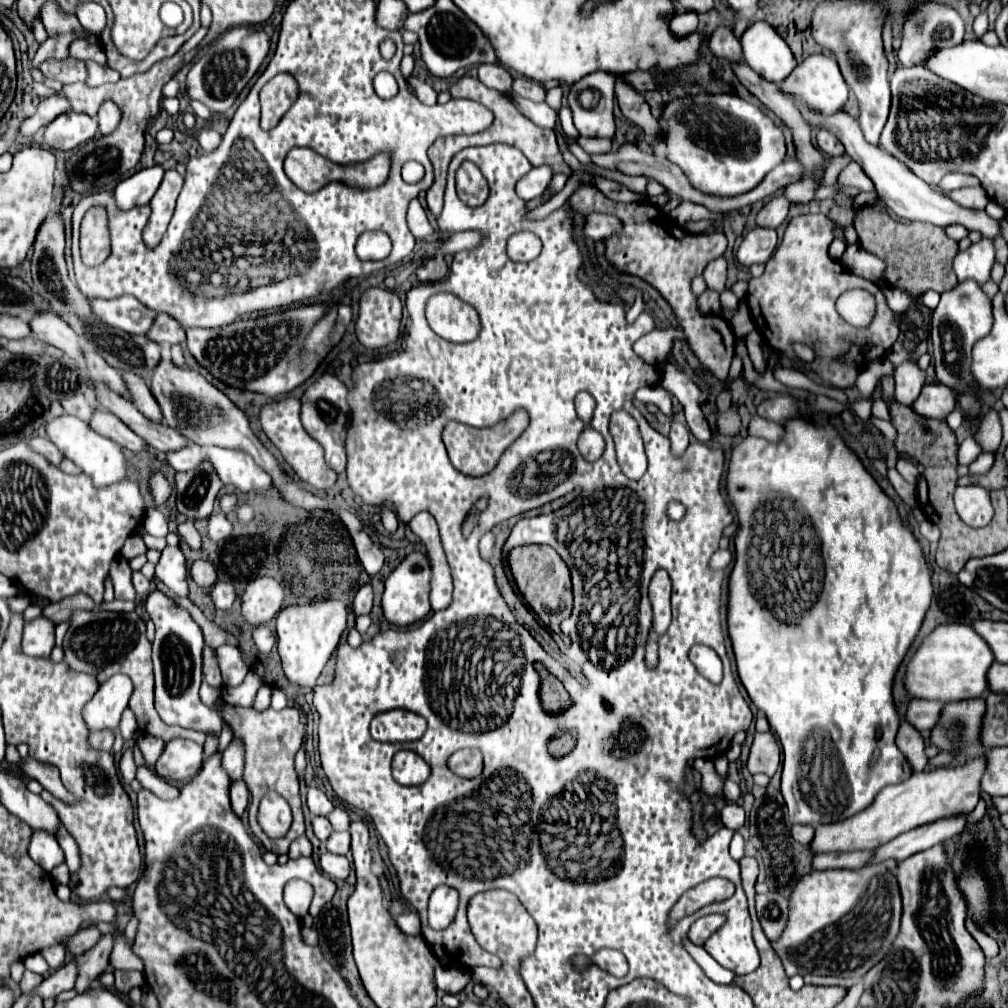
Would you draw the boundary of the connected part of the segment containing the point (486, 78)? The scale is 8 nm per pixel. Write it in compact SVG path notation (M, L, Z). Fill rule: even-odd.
M480 64L477 68L478 78L489 88L495 88L499 92L509 92L513 78L511 74L499 66L499 64Z

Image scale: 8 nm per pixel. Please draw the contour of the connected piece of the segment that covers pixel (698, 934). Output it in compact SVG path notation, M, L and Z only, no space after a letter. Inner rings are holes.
M695 922L691 924L689 928L689 940L695 944L695 946L703 946L705 940L721 926L721 922Z

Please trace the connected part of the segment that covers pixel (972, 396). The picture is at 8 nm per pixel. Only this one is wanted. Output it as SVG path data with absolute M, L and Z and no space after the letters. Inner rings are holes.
M959 282L953 290L941 294L941 302L931 316L931 340L933 340L933 360L937 380L955 390L963 414L969 416L979 416L979 402L977 402L979 386L975 384L975 378L971 376L969 370L971 348L977 340L989 334L991 326L993 326L991 300L981 290L981 286L977 286L977 282Z

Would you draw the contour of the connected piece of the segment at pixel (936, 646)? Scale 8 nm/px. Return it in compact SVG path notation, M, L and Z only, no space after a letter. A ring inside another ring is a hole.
M967 624L937 626L915 650L905 670L905 690L911 698L955 702L979 698L987 692L987 670L993 664L993 652L979 634Z

